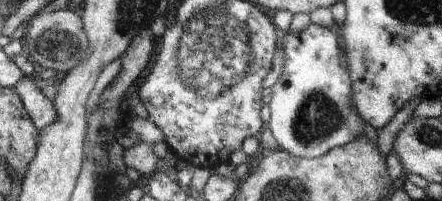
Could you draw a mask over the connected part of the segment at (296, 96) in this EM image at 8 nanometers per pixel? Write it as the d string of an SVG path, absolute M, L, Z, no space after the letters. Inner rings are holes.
M310 23L300 34L290 32L280 34L279 46L284 48L284 68L282 75L271 87L272 98L269 108L271 117L268 128L276 142L288 154L305 159L317 159L330 152L334 147L342 147L363 134L362 122L354 105L351 103L352 89L347 64L347 52L341 32L329 27Z

